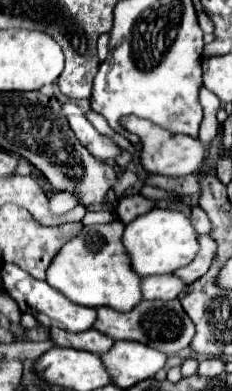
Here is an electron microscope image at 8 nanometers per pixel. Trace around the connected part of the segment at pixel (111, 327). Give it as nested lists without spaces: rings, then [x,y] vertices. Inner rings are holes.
[[[173,299],[173,301],[141,301],[129,313],[119,313],[109,307],[99,307],[93,327],[99,333],[113,337],[115,341],[121,341],[121,339],[139,341],[139,343],[149,345],[167,355],[173,355],[173,353],[181,351],[183,347],[187,347],[195,335],[195,325],[189,319],[189,315],[183,311],[183,307],[177,299]]]

